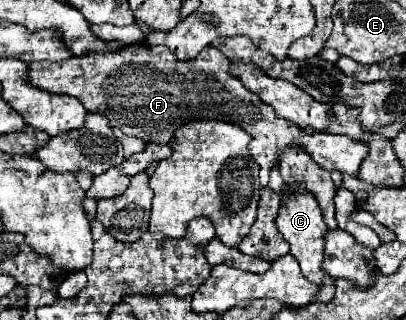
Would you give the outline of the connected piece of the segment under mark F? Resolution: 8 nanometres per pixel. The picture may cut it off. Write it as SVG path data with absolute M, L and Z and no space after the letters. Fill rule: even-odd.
M134 43L118 53L88 53L86 57L74 57L60 63L34 63L30 65L30 83L50 93L64 93L80 99L90 113L106 115L110 127L118 127L122 133L140 137L146 143L166 145L172 141L172 135L180 125L194 119L222 119L236 123L252 135L250 155L260 165L262 187L268 185L270 169L278 163L282 149L290 143L302 145L320 167L354 177L358 177L358 169L368 155L368 145L364 141L332 133L306 135L300 127L274 117L270 105L254 97L240 79L228 73L228 59L214 47L204 47L198 57L180 61L162 45L152 47Z

